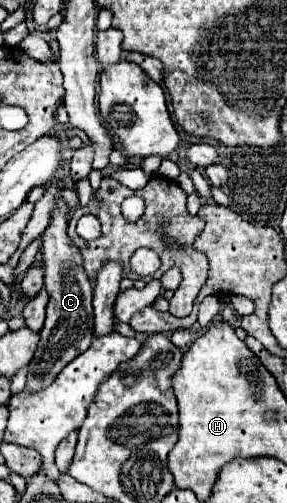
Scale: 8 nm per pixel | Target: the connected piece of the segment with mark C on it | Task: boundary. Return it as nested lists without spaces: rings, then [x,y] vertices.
[[[58,203],[58,209],[52,217],[48,231],[44,231],[42,239],[42,261],[44,261],[44,289],[48,291],[48,309],[46,309],[46,323],[40,331],[40,343],[34,353],[32,363],[28,365],[26,375],[26,389],[28,391],[42,391],[44,387],[52,385],[56,375],[82,351],[86,351],[94,339],[94,313],[92,313],[92,285],[86,277],[82,267],[80,251],[70,241],[66,233],[66,205]]]

